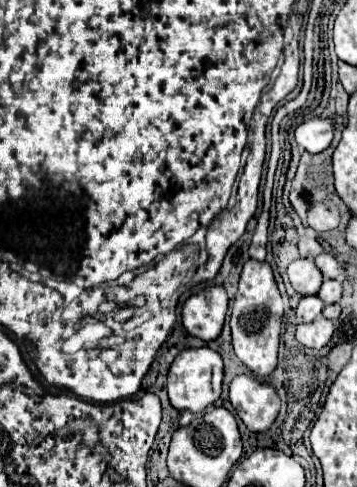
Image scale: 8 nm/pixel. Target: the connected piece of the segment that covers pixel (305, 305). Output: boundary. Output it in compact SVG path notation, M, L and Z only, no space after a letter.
M313 295L313 297L303 297L295 309L295 317L297 317L297 323L309 323L313 319L317 319L323 311L323 301Z

